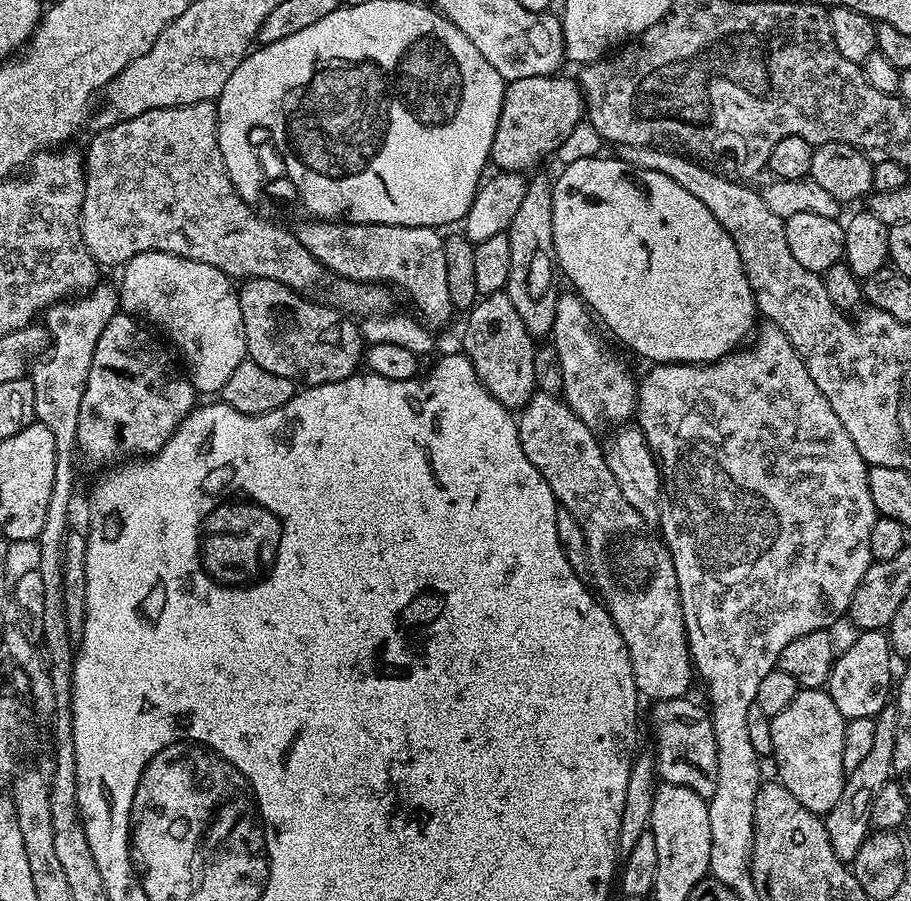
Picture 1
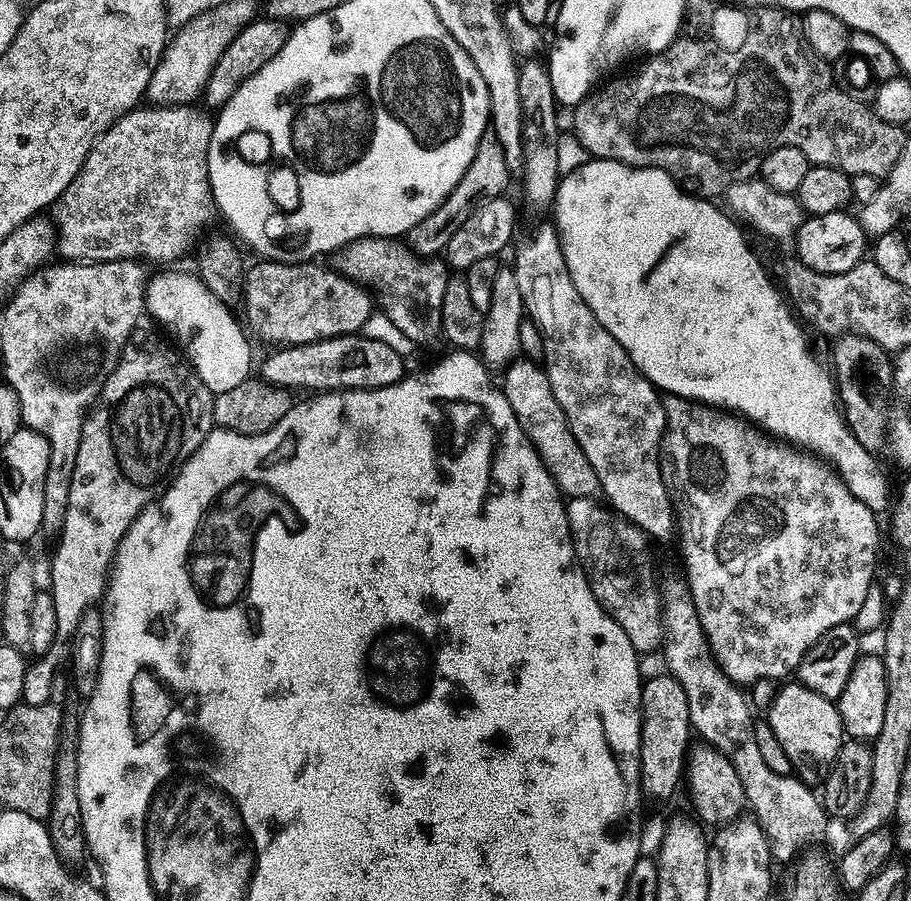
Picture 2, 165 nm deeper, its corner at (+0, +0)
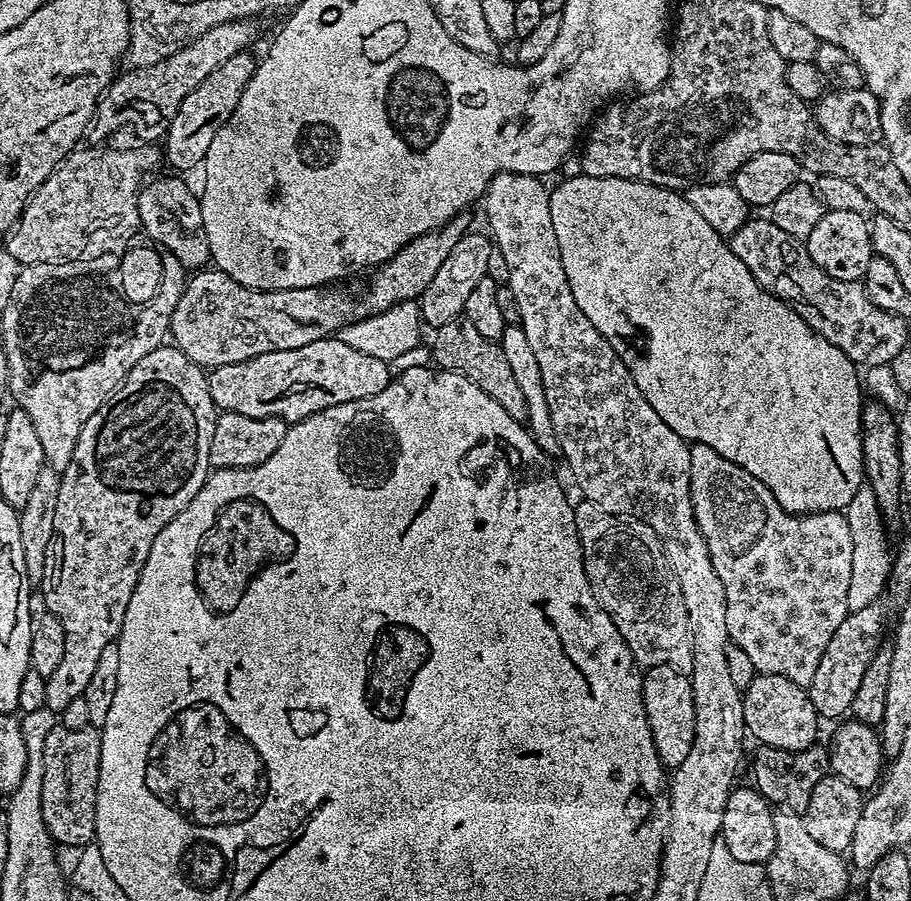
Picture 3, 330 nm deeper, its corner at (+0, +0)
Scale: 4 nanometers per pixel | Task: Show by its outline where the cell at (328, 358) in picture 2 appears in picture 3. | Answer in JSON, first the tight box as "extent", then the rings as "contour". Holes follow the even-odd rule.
{"extent":[207,338,393,422],"contour":[[[329,338],[310,342],[310,346],[298,346],[298,350],[278,350],[270,354],[258,354],[246,362],[218,366],[207,373],[207,378],[210,398],[217,409],[234,414],[250,414],[250,418],[282,418],[295,422],[342,402],[374,398],[374,394],[382,394],[382,390],[386,390],[393,375],[388,369],[388,361],[362,354],[362,350],[346,346],[342,338]]]}

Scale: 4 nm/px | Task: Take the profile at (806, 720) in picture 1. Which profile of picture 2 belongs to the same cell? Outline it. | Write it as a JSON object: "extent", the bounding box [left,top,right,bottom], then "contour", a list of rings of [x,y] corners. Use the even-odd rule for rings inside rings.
{"extent":[766,684,842,786],"contour":[[[787,684],[777,691],[766,709],[766,722],[782,750],[786,750],[786,758],[790,758],[795,775],[807,785],[816,786],[821,783],[842,743],[840,712],[833,701],[822,698],[822,694],[814,694],[814,690],[804,684]]]}

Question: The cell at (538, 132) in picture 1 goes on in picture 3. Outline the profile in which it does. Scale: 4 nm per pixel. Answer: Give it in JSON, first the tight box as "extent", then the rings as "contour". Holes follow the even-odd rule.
{"extent":[171,214,470,370],"contour":[[[464,214],[455,216],[444,227],[422,234],[398,250],[394,258],[371,273],[372,281],[361,296],[343,292],[340,286],[263,292],[242,286],[219,270],[197,271],[193,275],[196,277],[185,283],[172,315],[171,343],[180,348],[190,362],[211,370],[234,362],[246,362],[258,354],[298,350],[298,346],[310,346],[310,342],[329,339],[347,324],[365,320],[403,300],[420,297],[426,286],[430,286],[434,274],[438,274],[442,262],[450,258],[450,250],[454,250],[460,239],[468,235],[470,225],[466,217]]]}

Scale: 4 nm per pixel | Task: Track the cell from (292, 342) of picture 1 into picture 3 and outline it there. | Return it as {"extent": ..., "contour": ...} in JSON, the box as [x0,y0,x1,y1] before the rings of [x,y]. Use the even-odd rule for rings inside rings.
{"extent":[137,174,212,270],"contour":[[[176,174],[168,175],[172,176],[157,175],[152,178],[157,180],[149,179],[137,194],[140,228],[151,243],[170,250],[170,254],[174,254],[174,258],[178,258],[186,270],[203,269],[211,261],[212,255],[210,242],[206,238],[206,226],[202,222],[200,197],[195,191],[192,193],[191,186],[184,181],[187,179]]]}

